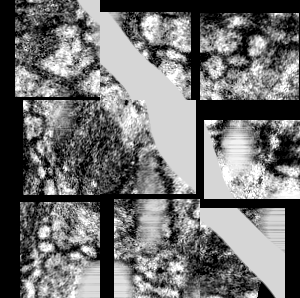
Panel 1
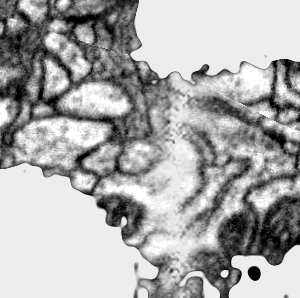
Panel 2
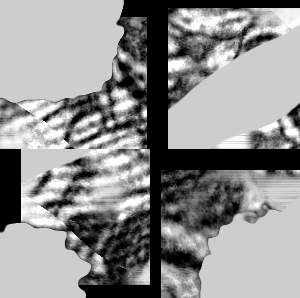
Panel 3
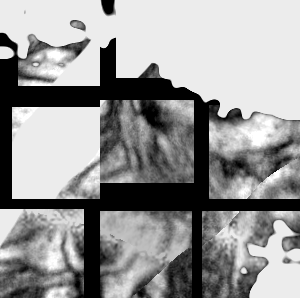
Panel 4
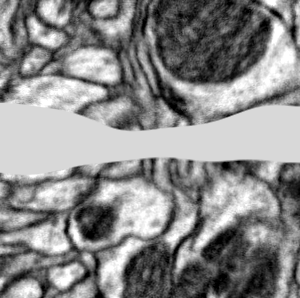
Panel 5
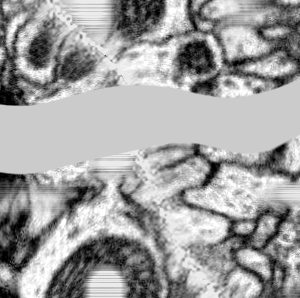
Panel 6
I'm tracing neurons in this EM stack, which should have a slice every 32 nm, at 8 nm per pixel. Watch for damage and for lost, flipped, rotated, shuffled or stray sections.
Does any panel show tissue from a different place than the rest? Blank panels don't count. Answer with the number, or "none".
1

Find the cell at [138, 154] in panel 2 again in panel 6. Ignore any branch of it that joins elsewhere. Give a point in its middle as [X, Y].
[161, 159]

